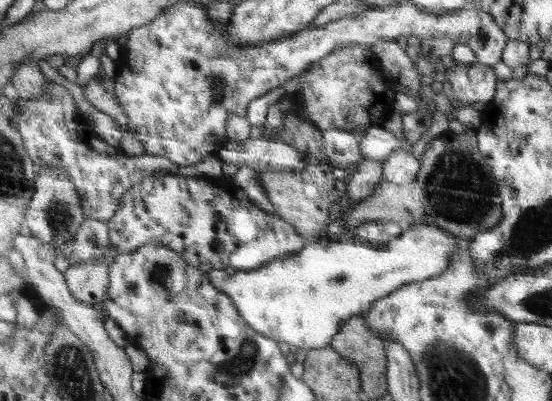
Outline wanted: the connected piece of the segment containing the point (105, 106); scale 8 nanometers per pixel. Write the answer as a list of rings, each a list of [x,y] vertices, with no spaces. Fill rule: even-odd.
[[[96,77],[89,80],[86,86],[82,86],[82,89],[86,100],[88,100],[94,108],[111,116],[121,126],[123,131],[130,130],[129,118],[120,106],[117,98],[110,95],[104,89],[102,83],[96,81]]]

